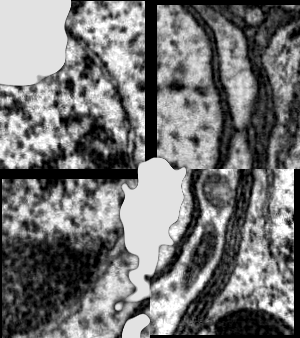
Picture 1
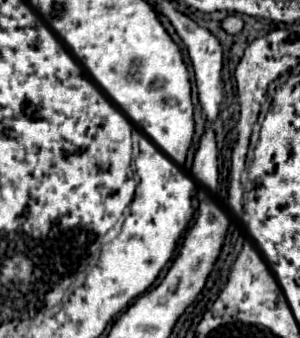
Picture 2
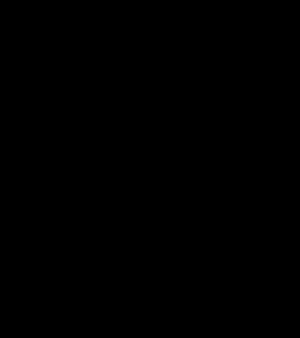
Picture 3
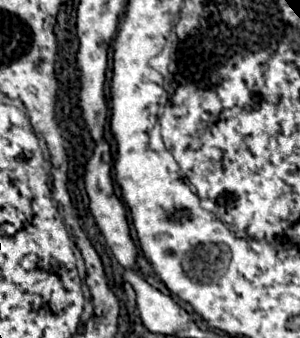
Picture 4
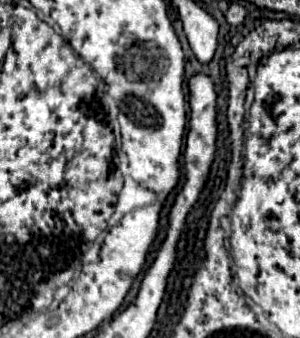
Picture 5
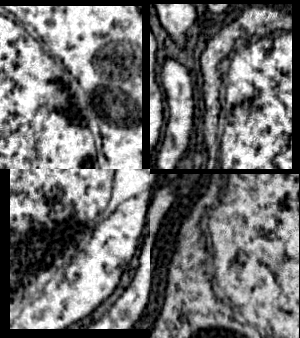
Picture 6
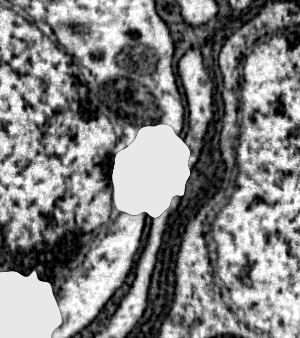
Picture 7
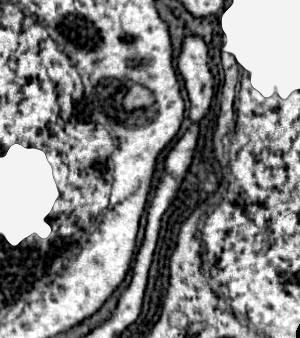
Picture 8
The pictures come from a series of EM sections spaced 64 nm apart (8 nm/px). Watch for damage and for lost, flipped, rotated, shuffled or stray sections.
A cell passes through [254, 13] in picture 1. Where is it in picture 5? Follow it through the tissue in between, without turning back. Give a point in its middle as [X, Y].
[236, 14]

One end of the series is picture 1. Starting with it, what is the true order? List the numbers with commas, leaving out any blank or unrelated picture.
1, 2, 4, 5, 6, 7, 8

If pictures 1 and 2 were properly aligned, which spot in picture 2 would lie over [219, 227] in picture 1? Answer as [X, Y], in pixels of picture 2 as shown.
[222, 237]

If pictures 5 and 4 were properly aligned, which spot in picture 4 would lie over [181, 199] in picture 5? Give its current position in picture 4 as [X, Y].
[111, 155]

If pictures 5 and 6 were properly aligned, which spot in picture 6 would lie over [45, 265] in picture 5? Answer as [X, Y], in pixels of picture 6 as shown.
[41, 253]

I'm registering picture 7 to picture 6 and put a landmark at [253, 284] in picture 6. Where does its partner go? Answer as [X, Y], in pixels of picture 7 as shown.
[264, 288]

